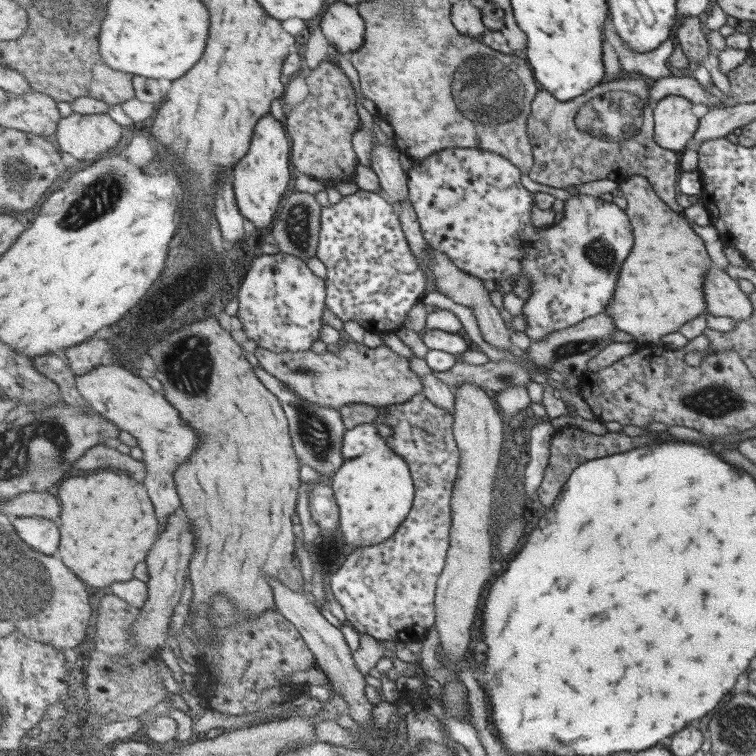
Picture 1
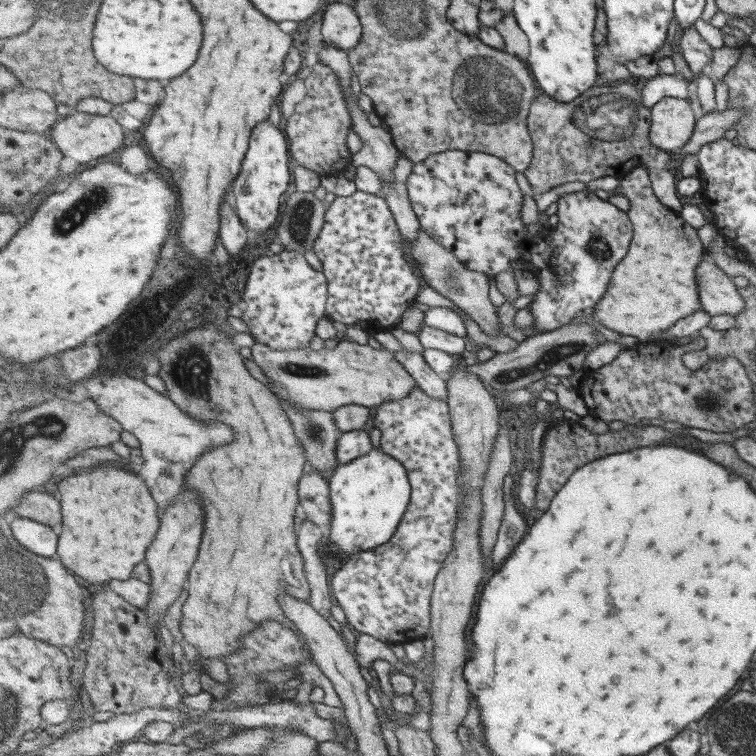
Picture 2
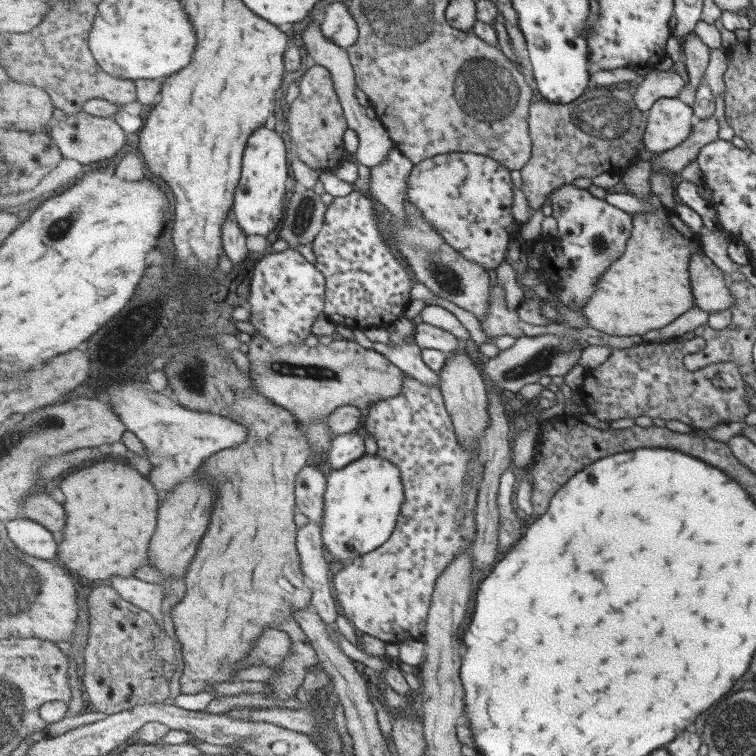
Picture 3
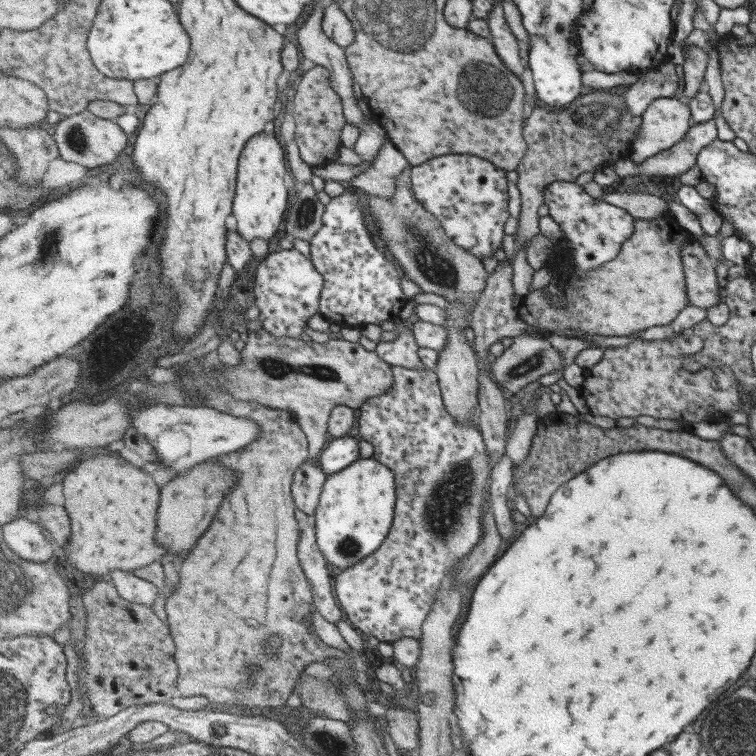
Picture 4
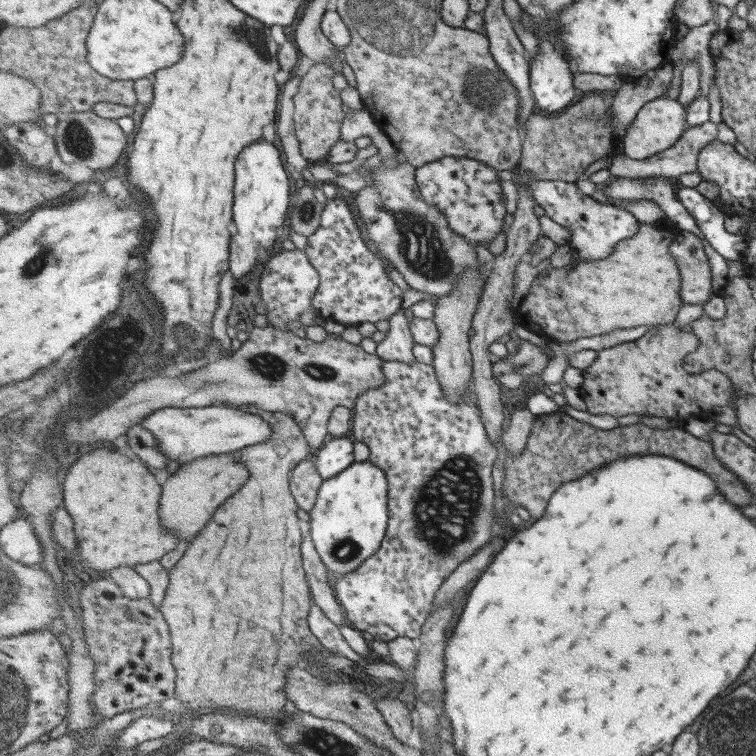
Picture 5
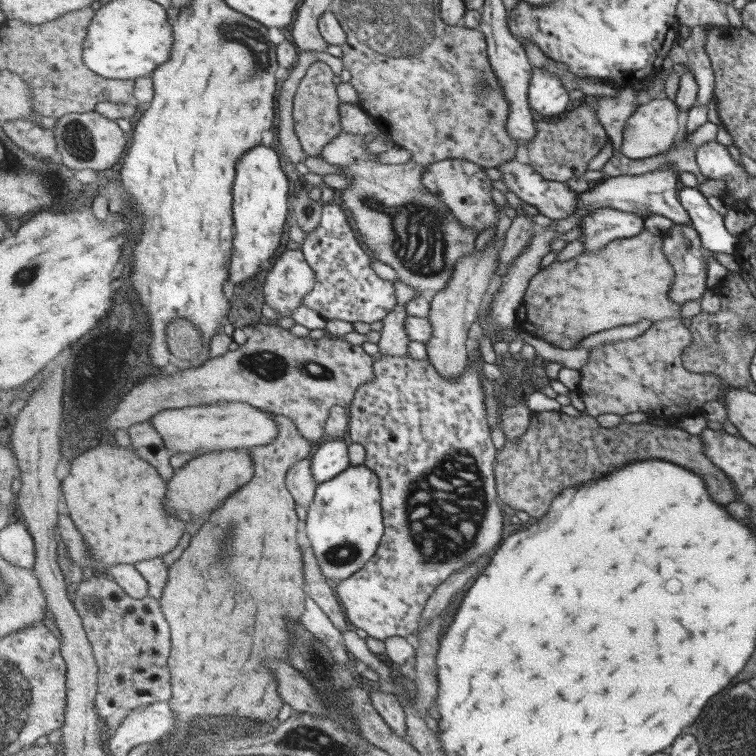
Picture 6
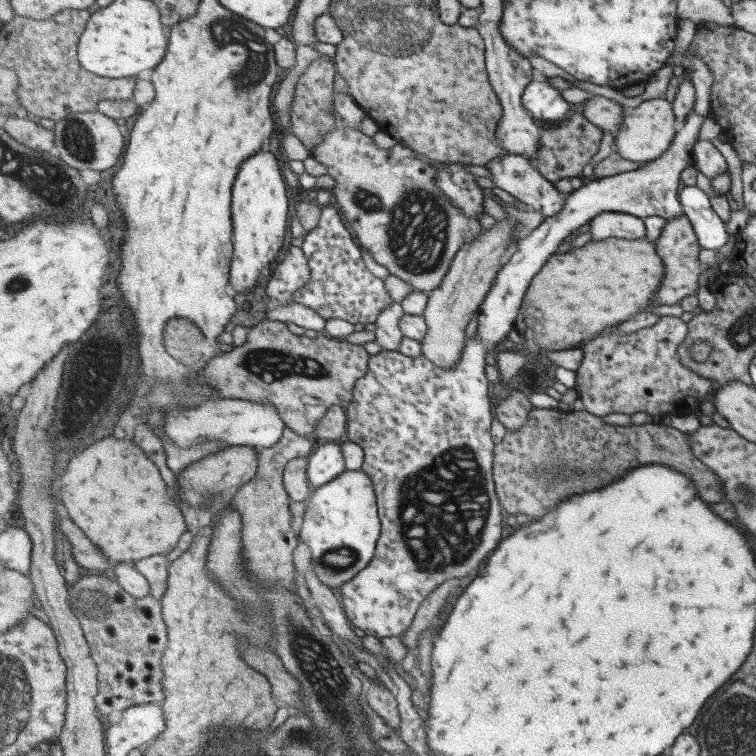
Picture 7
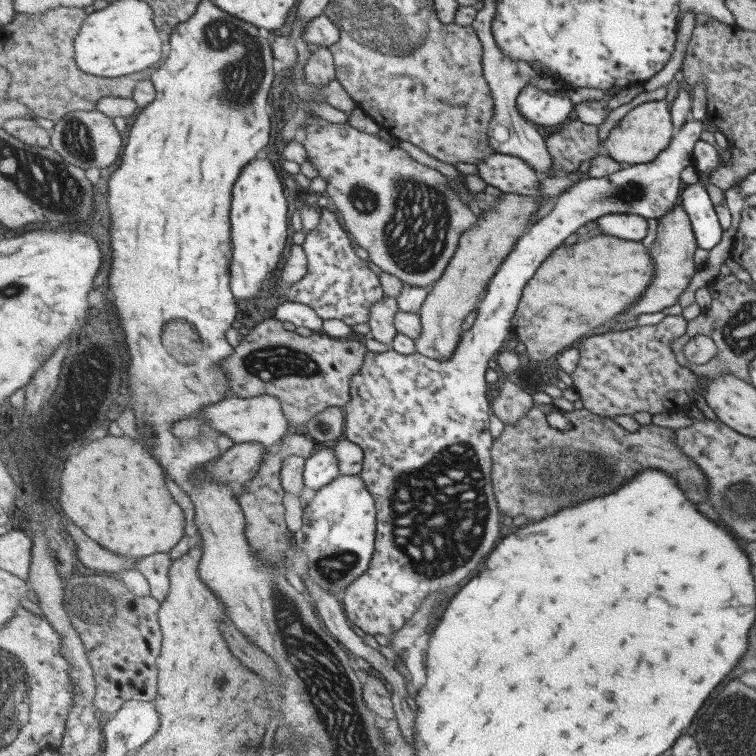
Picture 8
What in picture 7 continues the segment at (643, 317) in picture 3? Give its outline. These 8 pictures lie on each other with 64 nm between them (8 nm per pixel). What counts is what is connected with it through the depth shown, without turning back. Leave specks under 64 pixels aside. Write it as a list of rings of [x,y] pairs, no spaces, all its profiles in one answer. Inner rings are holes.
[[[646,236],[637,240],[617,237],[601,241],[590,240],[583,247],[553,255],[527,289],[515,323],[514,336],[527,339],[527,348],[529,352],[533,352],[527,358],[541,358],[545,350],[555,352],[573,349],[579,343],[583,344],[599,334],[604,334],[609,326],[617,326],[619,320],[623,322],[632,319],[637,312],[643,310],[659,317],[683,316],[680,304],[673,306],[653,304],[653,295],[657,295],[664,275],[665,262],[657,254],[655,241],[649,241]]]

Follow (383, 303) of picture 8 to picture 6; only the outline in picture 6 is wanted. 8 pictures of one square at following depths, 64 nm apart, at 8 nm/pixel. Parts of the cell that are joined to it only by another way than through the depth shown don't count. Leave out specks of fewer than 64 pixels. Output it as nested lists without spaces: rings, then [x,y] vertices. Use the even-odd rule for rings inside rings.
[[[397,305],[393,312],[385,315],[382,322],[382,328],[379,331],[379,340],[377,346],[381,347],[380,355],[409,356],[409,334],[405,328],[407,321],[406,305]]]

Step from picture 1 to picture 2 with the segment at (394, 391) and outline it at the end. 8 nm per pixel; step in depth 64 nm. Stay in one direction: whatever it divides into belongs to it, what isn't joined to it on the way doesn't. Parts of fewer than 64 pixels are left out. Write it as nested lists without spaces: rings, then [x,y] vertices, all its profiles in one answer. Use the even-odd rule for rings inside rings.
[[[348,337],[338,340],[333,348],[315,350],[310,347],[300,349],[277,350],[269,347],[269,343],[259,342],[251,347],[252,360],[267,374],[271,380],[269,388],[277,394],[281,401],[287,400],[301,410],[329,410],[334,412],[343,406],[357,404],[361,406],[379,406],[385,402],[407,398],[417,387],[417,380],[405,370],[405,366],[395,358],[395,353],[383,348],[373,349],[369,345],[357,344]]]

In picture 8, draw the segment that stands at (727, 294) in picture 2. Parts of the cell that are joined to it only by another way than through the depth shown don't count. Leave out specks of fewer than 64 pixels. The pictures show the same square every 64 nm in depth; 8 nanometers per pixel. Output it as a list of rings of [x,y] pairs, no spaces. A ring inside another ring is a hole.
[[[675,205],[675,209],[671,209],[669,213],[665,213],[663,217],[658,219],[656,238],[649,247],[649,254],[651,254],[653,264],[655,264],[654,278],[649,289],[645,291],[645,295],[641,295],[637,299],[637,303],[629,308],[629,312],[617,316],[613,322],[621,322],[621,324],[631,322],[641,314],[661,312],[663,308],[669,308],[669,306],[676,305],[677,301],[680,302],[680,296],[689,287],[691,278],[701,268],[695,264],[695,252],[697,252],[698,246],[689,213],[685,211],[683,205]]]

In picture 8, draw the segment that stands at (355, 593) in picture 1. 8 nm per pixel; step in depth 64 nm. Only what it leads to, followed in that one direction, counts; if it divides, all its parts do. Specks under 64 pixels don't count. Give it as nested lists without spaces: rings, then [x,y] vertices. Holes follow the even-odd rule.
[[[691,118],[677,130],[671,144],[653,162],[625,166],[625,169],[603,178],[579,179],[573,187],[569,187],[567,192],[556,199],[555,210],[537,220],[517,241],[512,253],[489,283],[486,295],[478,305],[474,324],[463,333],[457,351],[449,359],[432,359],[417,352],[406,355],[393,349],[380,353],[367,351],[363,367],[353,376],[351,402],[343,407],[346,415],[344,434],[364,450],[364,466],[360,476],[376,502],[377,554],[373,556],[369,574],[365,574],[365,578],[357,578],[340,596],[351,623],[365,633],[374,637],[378,634],[391,636],[401,630],[425,602],[425,598],[411,598],[411,594],[429,596],[459,584],[479,568],[487,554],[493,552],[501,536],[501,518],[493,494],[495,472],[492,448],[495,441],[489,430],[492,407],[487,400],[485,374],[491,366],[491,360],[496,360],[500,351],[506,349],[507,340],[513,335],[511,319],[519,307],[523,288],[543,264],[543,260],[581,226],[597,221],[605,214],[635,213],[660,219],[675,209],[682,195],[683,169],[695,164],[694,150],[701,140],[703,128],[703,122]],[[459,500],[463,500],[467,522],[451,522],[451,512],[459,512]]]

